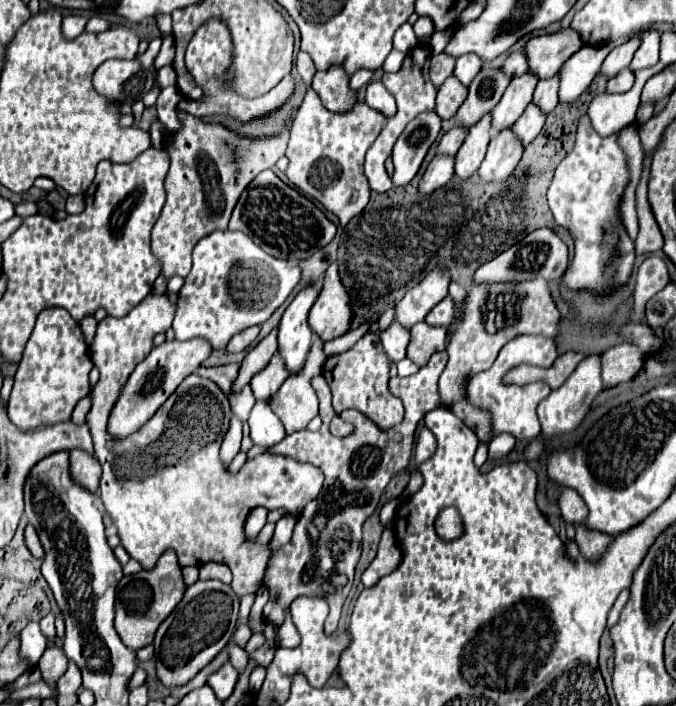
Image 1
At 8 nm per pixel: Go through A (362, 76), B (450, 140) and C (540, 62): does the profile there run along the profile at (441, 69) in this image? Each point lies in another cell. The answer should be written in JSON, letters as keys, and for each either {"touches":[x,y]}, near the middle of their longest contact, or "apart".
{"A":"apart","B":"apart","C":"apart"}

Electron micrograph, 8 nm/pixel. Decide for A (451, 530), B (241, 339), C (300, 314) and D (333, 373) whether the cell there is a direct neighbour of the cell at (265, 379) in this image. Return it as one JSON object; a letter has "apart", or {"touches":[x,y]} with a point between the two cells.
{"A":"apart","B":"apart","C":{"touches":[284,362]},"D":"apart"}

